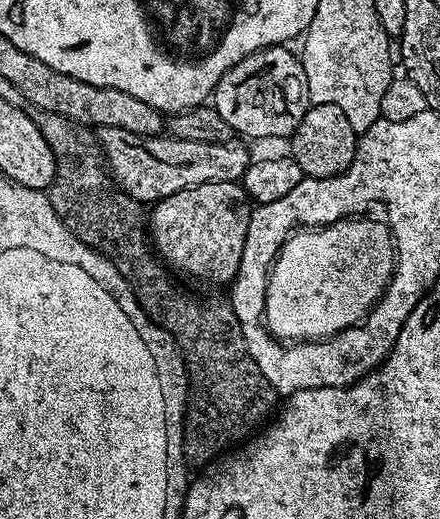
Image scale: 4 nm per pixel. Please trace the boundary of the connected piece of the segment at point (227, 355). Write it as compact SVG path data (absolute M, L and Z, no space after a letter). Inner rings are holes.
M32 107L30 114L42 137L46 137L46 145L50 145L50 153L54 157L54 177L52 184L46 189L54 212L58 213L70 233L74 233L98 253L108 256L109 261L117 267L118 273L122 273L148 319L170 333L180 350L180 356L184 358L188 371L188 405L184 408L184 462L196 469L203 468L229 449L255 436L269 422L270 416L278 407L277 393L270 381L262 377L262 369L258 369L256 359L250 357L242 325L231 302L227 298L200 300L198 296L176 287L177 280L158 258L150 242L146 230L146 211L140 200L110 185L110 175L106 170L104 156L100 153L97 136L83 123L75 123L41 107Z

